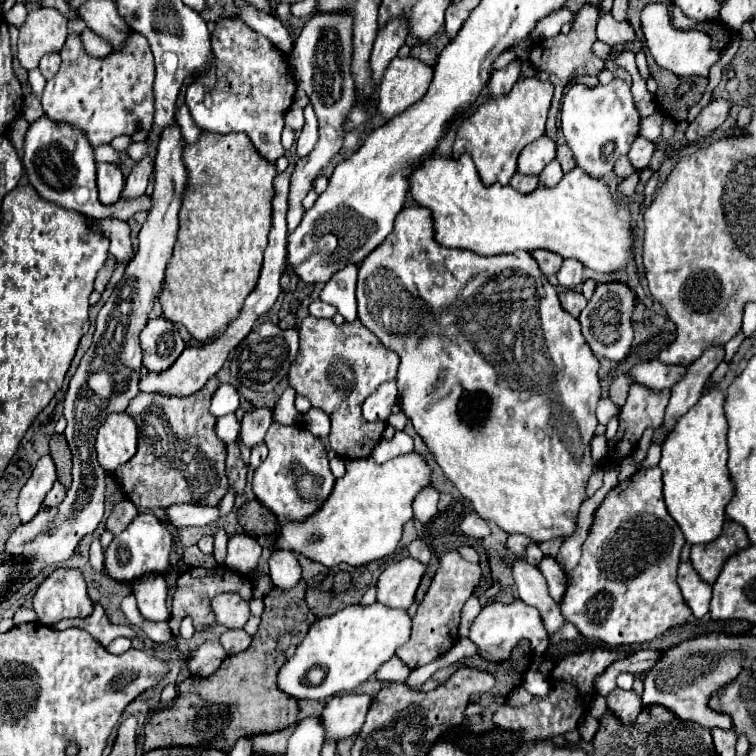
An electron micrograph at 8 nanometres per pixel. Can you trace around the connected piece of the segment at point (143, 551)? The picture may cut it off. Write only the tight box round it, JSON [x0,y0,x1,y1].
[104,512,172,584]

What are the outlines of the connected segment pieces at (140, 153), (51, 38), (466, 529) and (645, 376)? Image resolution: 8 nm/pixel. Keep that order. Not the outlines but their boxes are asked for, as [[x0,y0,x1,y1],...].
[[126,142,148,162],[18,8,68,70],[460,512,492,538],[626,360,686,390]]

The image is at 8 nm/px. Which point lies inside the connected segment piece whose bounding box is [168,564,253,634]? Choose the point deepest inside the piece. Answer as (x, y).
(197, 586)

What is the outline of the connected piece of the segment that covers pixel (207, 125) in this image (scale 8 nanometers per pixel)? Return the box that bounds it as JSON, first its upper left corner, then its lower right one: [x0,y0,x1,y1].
[186,14,296,162]

